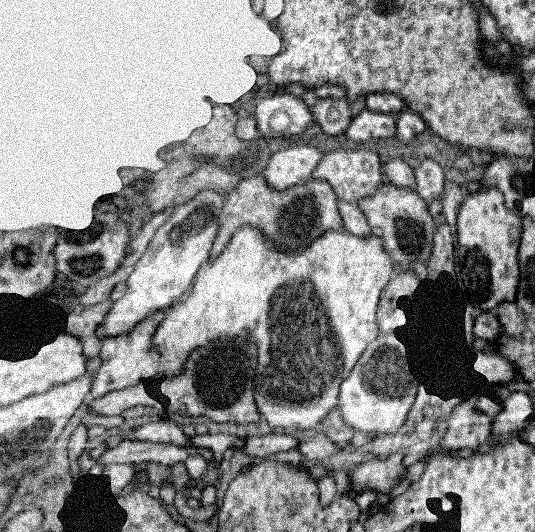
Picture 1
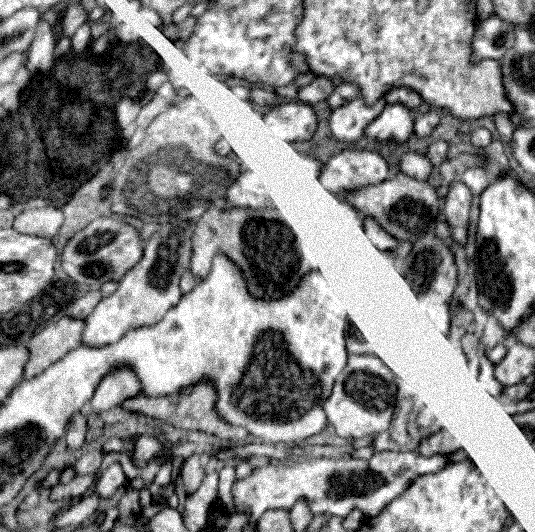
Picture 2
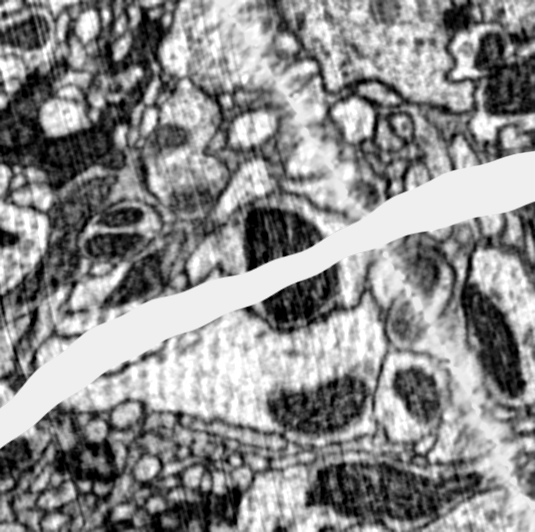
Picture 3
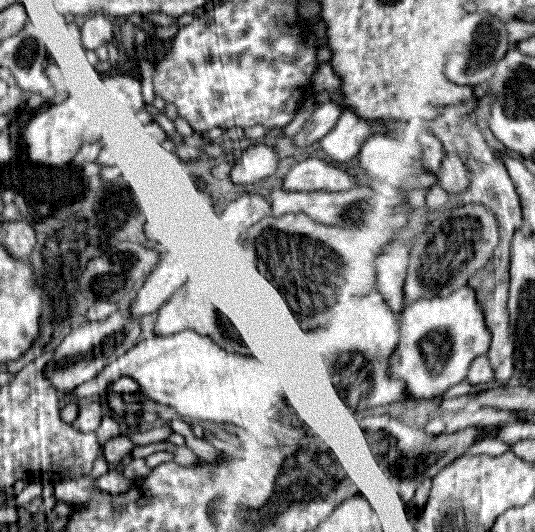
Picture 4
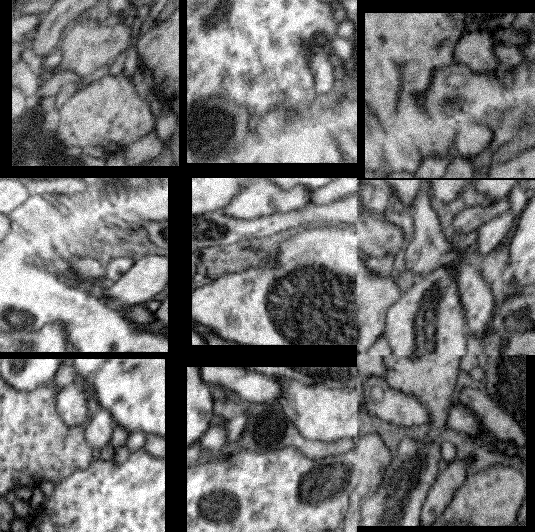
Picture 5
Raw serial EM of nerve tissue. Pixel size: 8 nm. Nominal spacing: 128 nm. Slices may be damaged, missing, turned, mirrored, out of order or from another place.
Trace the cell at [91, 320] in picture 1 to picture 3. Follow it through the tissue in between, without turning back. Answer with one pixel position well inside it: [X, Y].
[3, 351]

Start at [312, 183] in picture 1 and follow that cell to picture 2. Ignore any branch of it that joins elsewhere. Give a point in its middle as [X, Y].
[269, 252]

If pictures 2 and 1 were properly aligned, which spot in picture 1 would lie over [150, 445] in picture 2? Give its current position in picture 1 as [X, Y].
[166, 436]

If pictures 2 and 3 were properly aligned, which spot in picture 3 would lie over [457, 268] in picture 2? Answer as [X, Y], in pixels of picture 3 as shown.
[442, 297]

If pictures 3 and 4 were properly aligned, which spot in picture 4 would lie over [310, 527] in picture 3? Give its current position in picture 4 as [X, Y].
[293, 514]

